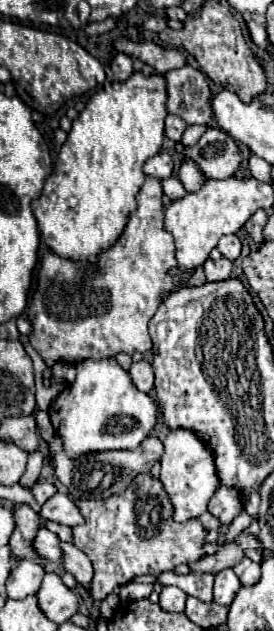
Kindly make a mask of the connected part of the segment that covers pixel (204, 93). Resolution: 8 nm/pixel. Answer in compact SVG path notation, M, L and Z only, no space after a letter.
M187 64L179 70L171 70L165 74L167 78L167 110L191 124L211 124L211 90L207 76Z

